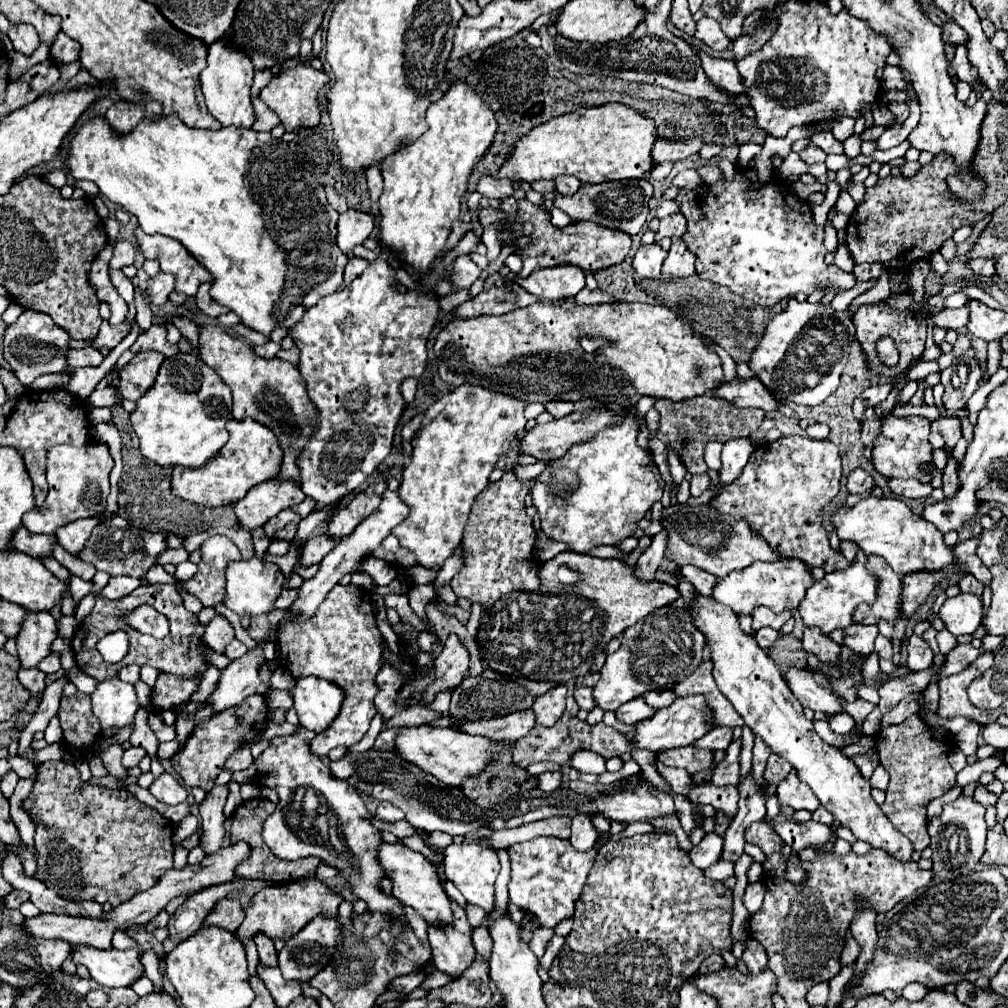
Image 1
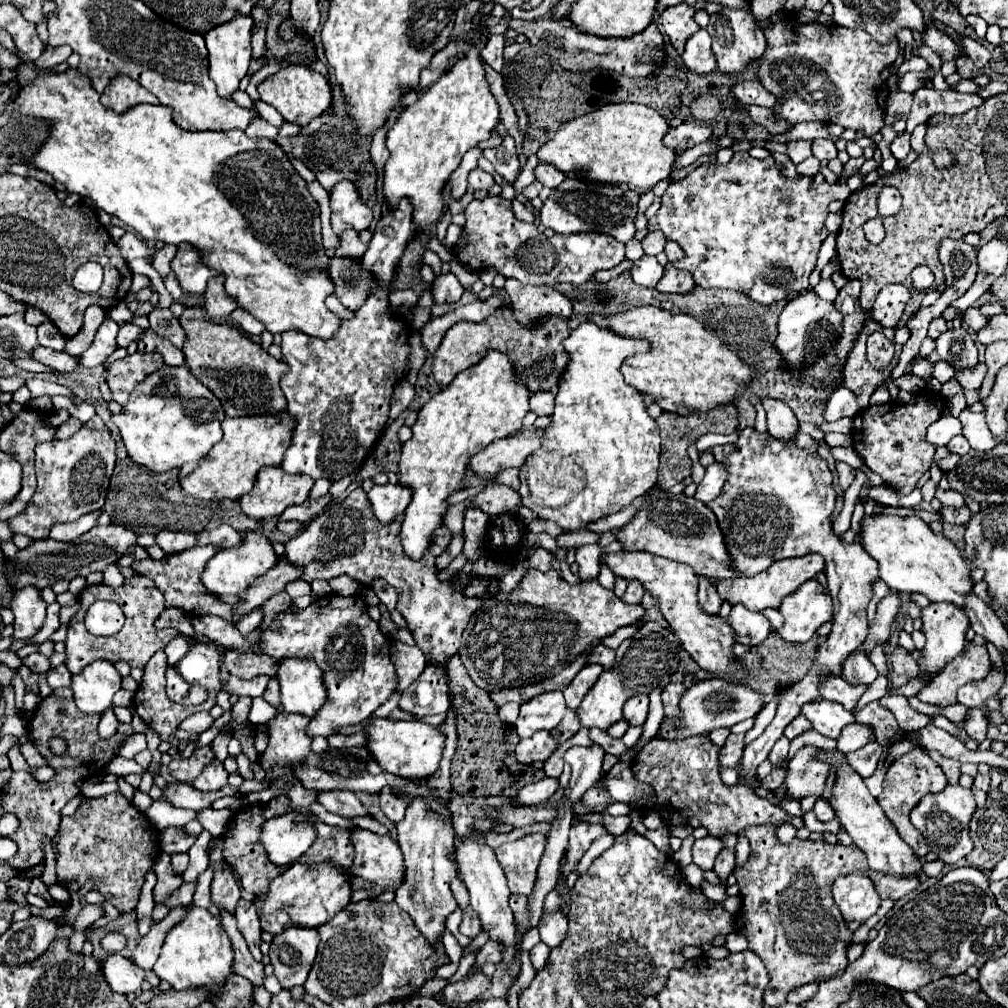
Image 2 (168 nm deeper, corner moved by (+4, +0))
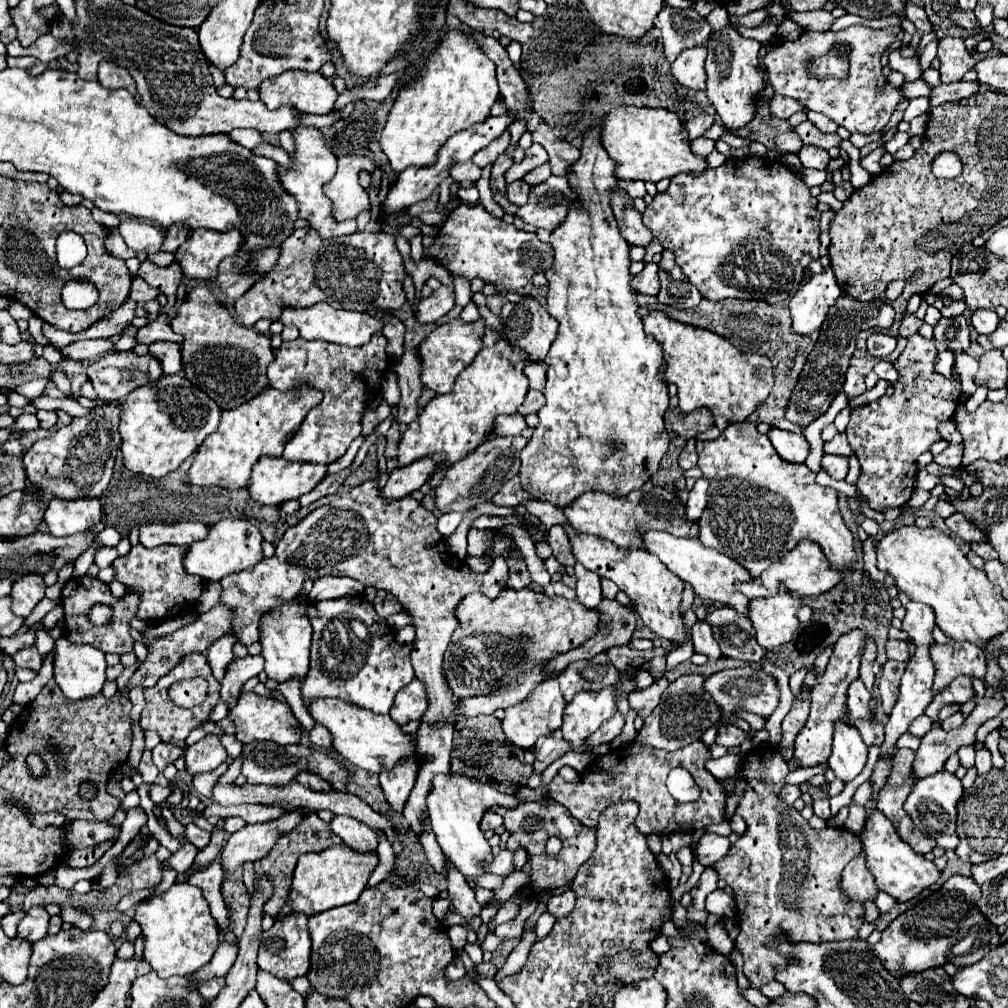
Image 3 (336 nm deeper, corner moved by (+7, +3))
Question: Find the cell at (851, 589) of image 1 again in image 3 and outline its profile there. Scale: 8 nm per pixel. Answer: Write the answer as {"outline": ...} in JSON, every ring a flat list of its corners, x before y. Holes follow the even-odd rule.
{"outline":[[779,592,773,598,755,598,755,600,749,600,749,612,747,612,747,616,749,616,751,624,753,624,757,644,763,650,773,650,773,648,789,642,791,636,793,636,793,632,799,626,799,620,795,618,795,614,797,614,797,610,803,604,805,602,797,594,787,594,787,592]]}

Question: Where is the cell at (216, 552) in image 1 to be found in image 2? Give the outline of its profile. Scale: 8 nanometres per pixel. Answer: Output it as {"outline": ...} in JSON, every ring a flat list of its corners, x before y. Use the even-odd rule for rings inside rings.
{"outline":[[198,545,198,547,192,547,192,549,186,549,184,553,170,555,166,561,154,561,154,559,138,561,138,563,134,563,134,569,140,575,146,575,146,577,150,577,156,583,156,587,162,591,168,607,180,607,182,611,186,611,190,615,212,613,212,615,224,617,228,623,234,623,232,621,232,607,228,603,220,601,214,593,208,593,208,589,204,589,204,585,200,581,200,573,204,573,204,565,218,551,220,551,218,545]]}

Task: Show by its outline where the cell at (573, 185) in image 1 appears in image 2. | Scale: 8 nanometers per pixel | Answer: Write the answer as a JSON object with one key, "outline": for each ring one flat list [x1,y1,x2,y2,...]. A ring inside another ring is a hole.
{"outline":[[538,163,538,167,534,169,534,173,536,173,536,179,542,185,546,185,546,187,556,187,556,185,560,185,566,179,564,173,560,173,552,165,544,165,544,163]]}

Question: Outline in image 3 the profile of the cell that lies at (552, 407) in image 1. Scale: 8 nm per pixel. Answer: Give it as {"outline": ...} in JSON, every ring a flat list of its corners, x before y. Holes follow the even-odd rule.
{"outline":[[529,390,527,396,525,396,525,402,517,408,517,412,523,414,523,416,531,414,531,412,539,412,543,408,543,404,545,404,545,396,537,390]]}

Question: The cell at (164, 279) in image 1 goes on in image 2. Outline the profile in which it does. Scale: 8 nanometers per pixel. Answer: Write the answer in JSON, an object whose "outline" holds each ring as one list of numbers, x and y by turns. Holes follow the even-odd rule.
{"outline":[[164,245,158,253,154,253,152,257,152,267,160,273,160,277,168,277,168,273,172,273,170,269,170,261,176,255,176,245]]}

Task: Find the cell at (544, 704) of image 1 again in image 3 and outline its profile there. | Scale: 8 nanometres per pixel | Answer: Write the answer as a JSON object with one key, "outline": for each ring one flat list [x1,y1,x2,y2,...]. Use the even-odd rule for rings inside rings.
{"outline":[[549,678,547,682,541,682,523,702,505,710,505,718,501,724,503,732,513,746,517,746,521,750,529,750,529,748,533,748,533,744,537,742,539,736,549,736,551,732,561,728,565,706,567,706,567,702,561,696,557,678]]}

